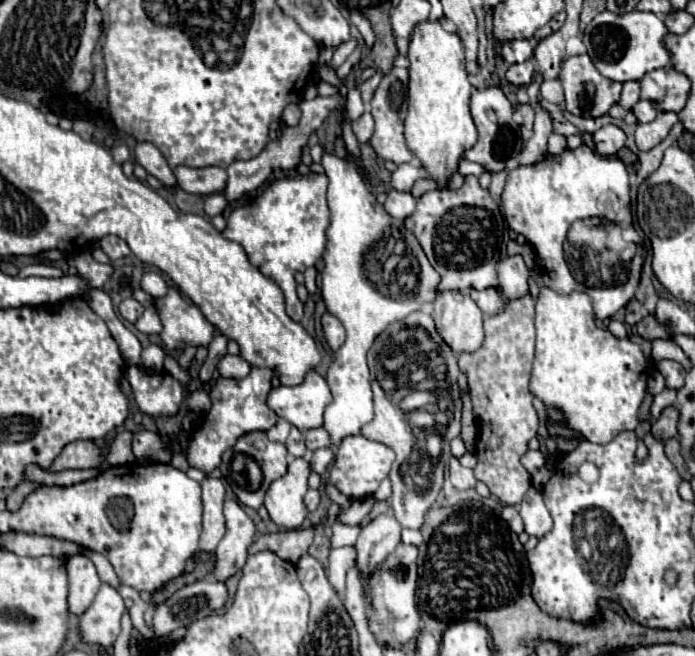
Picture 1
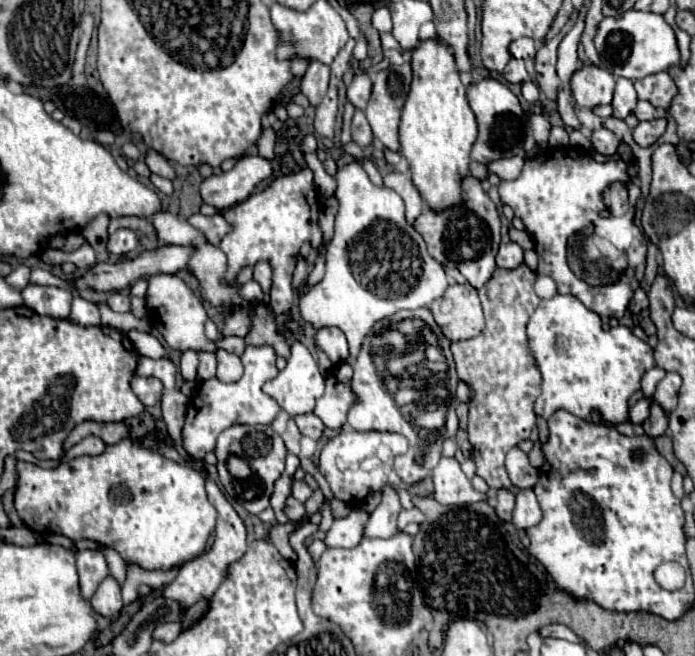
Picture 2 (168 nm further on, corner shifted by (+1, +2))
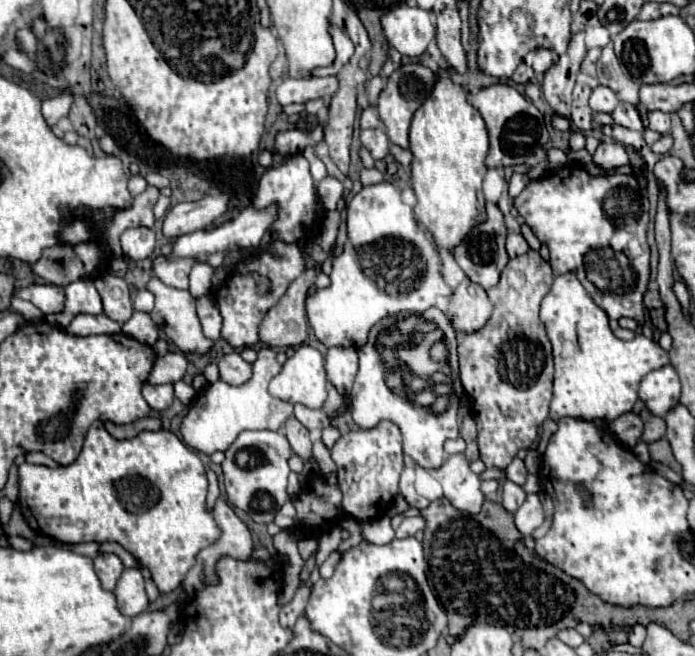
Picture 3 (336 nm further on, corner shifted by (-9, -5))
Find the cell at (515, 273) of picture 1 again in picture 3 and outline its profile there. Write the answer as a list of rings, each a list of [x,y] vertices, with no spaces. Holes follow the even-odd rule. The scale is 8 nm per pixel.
[[[509,234],[507,236],[507,254],[509,254],[509,258],[523,256],[527,250],[529,250],[529,246],[527,246],[527,242],[521,234]]]

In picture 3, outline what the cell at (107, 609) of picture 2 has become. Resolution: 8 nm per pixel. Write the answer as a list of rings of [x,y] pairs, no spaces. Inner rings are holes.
[[[135,568],[123,570],[113,594],[117,598],[117,608],[123,616],[133,618],[133,616],[145,612],[145,608],[149,606],[147,596],[145,596],[145,580],[143,580],[141,572]]]

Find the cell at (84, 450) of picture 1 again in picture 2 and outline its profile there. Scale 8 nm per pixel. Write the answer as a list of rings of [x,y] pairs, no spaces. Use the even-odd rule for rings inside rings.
[[[85,421],[85,423],[77,425],[71,431],[71,435],[65,441],[65,449],[73,447],[75,443],[79,443],[87,435],[99,435],[105,443],[117,443],[123,437],[129,437],[129,433],[131,433],[129,423],[93,423],[93,421]]]

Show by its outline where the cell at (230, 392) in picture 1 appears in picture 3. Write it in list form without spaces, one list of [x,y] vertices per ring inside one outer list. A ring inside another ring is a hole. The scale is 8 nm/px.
[[[261,348],[253,364],[253,376],[249,382],[245,382],[243,386],[227,386],[227,382],[223,380],[209,384],[195,398],[195,402],[189,406],[187,416],[183,418],[181,434],[185,444],[197,452],[211,456],[213,452],[225,452],[243,430],[279,430],[293,414],[291,404],[267,392],[271,378],[275,378],[281,372],[281,368],[283,366],[277,362],[275,350]]]

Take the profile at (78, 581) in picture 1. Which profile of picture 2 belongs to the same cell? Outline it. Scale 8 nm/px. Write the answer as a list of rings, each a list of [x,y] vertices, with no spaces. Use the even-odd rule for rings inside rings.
[[[87,549],[77,553],[77,571],[81,581],[81,593],[85,599],[91,599],[99,583],[109,575],[105,555],[97,549]]]

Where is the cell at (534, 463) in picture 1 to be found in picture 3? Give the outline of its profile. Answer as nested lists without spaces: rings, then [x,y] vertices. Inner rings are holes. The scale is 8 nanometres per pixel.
[[[515,458],[515,460],[507,466],[505,476],[507,476],[511,482],[515,482],[515,484],[523,486],[523,484],[525,484],[525,478],[527,478],[527,468],[525,468],[525,462],[523,462],[521,458]]]

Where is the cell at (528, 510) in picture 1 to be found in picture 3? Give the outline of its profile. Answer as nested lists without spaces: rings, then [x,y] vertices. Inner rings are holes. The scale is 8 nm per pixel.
[[[527,494],[523,506],[515,512],[515,526],[523,536],[531,536],[543,524],[543,508],[537,494]]]

